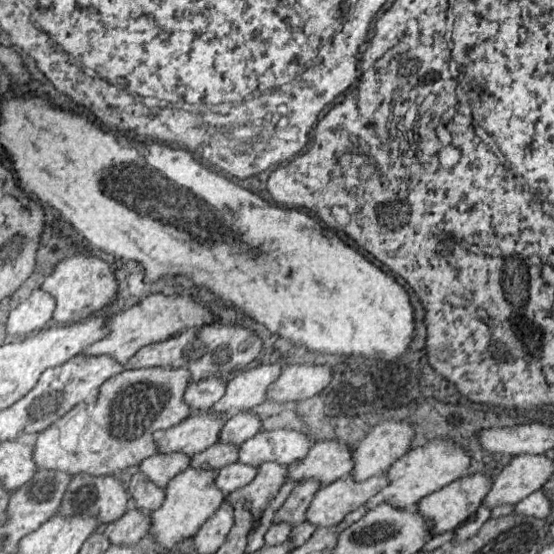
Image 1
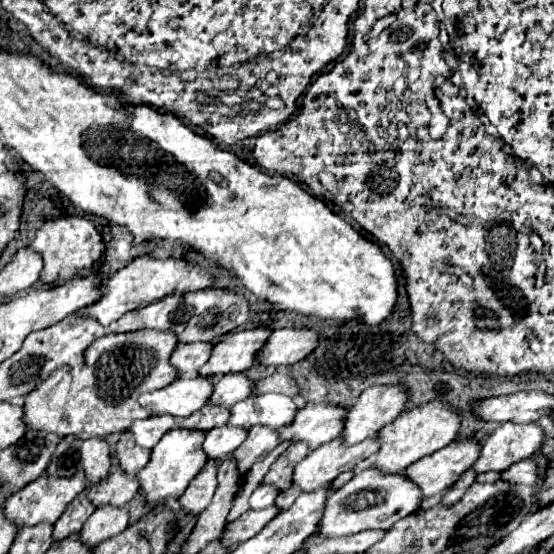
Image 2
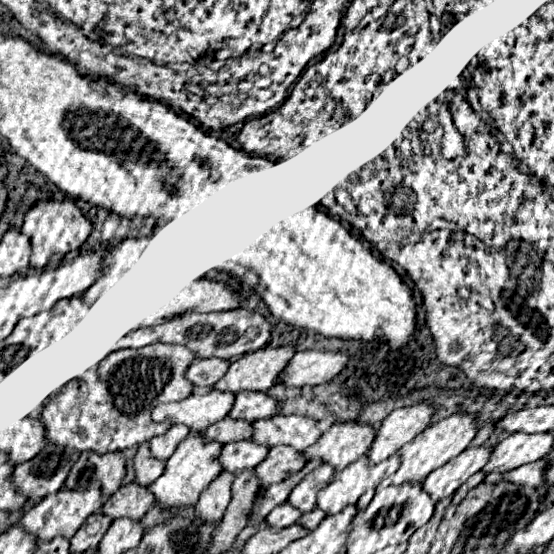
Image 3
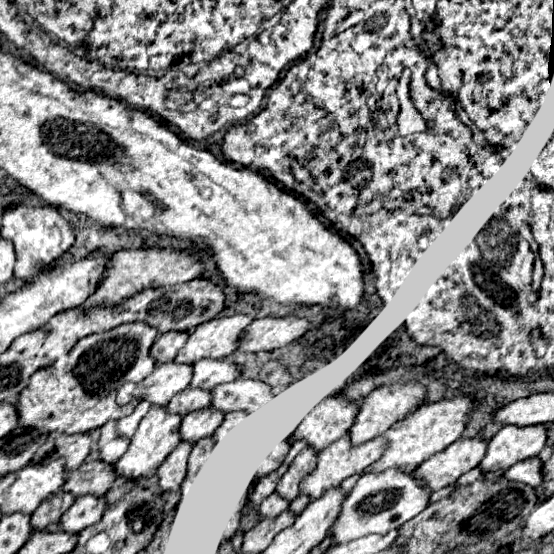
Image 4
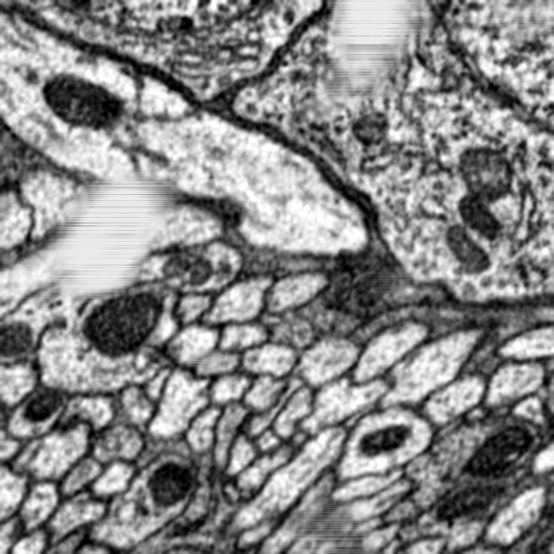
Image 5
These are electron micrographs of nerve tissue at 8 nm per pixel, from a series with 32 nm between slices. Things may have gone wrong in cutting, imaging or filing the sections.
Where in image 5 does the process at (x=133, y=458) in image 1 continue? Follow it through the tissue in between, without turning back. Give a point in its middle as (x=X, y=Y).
(x=98, y=357)

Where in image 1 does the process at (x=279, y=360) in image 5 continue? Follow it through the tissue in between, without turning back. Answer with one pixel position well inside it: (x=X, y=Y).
(x=286, y=446)

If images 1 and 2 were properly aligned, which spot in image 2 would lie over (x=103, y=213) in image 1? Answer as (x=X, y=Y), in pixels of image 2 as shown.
(x=91, y=176)

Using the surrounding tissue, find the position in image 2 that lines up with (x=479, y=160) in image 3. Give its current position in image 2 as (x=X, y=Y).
(x=463, y=142)

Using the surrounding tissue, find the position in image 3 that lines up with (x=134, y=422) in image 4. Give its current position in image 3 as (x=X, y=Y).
(x=173, y=443)

